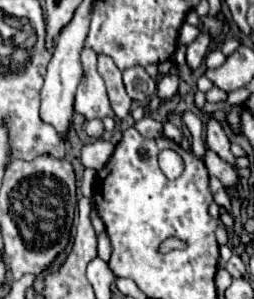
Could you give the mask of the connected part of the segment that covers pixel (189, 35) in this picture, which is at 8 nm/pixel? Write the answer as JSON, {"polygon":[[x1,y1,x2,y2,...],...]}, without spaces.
{"polygon":[[185,21,180,29,178,42,187,46,198,37,199,33,198,27,192,26]]}

